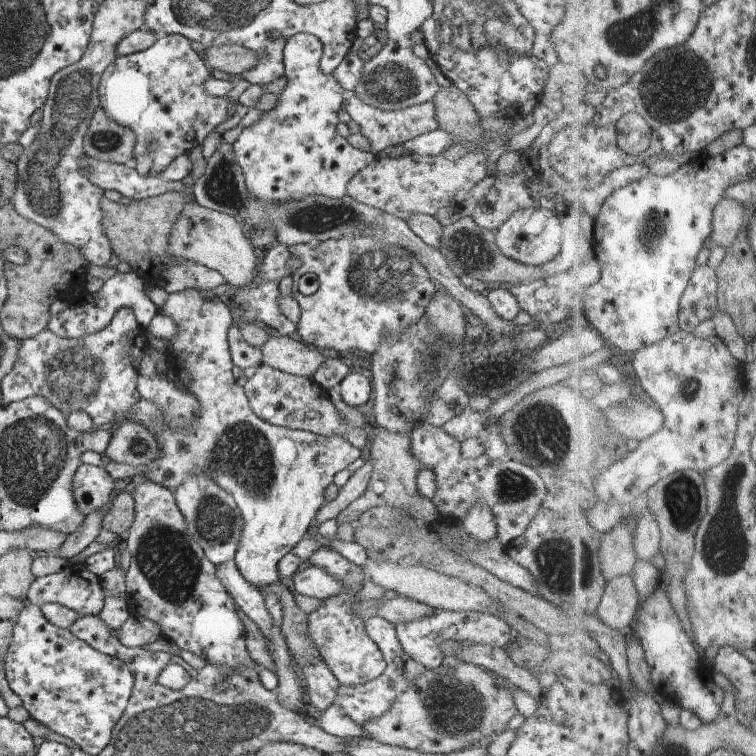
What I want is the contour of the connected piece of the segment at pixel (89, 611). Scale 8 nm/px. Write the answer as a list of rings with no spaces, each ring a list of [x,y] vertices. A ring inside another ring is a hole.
[[[84,564],[68,565],[60,572],[35,578],[27,592],[28,600],[32,605],[41,607],[48,603],[58,603],[70,610],[75,610],[80,617],[98,615],[104,607],[105,596],[99,577],[90,572]]]

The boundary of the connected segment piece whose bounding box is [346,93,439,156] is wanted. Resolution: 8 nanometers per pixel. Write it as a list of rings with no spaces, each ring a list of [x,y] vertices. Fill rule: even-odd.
[[[347,93],[346,112],[350,114],[361,128],[361,133],[368,138],[371,144],[371,152],[376,156],[378,152],[388,148],[388,146],[398,146],[404,144],[416,136],[426,132],[432,132],[439,128],[435,117],[435,106],[432,101],[426,101],[411,107],[404,107],[397,111],[383,111],[378,107],[374,108],[361,101],[356,95]]]

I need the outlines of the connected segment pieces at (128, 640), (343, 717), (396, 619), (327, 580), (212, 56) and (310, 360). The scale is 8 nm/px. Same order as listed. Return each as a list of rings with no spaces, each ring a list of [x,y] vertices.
[[[130,614],[119,628],[120,642],[127,647],[141,647],[144,644],[152,644],[160,638],[164,638],[164,634],[158,623],[144,618],[139,619],[133,614]]]
[[[330,705],[319,720],[313,721],[327,733],[345,738],[370,737],[361,725],[357,725],[339,705]]]
[[[399,595],[382,605],[378,610],[377,616],[385,618],[389,623],[397,626],[400,623],[420,620],[422,617],[427,617],[434,613],[435,610],[431,605]]]
[[[312,565],[301,569],[301,572],[297,571],[288,583],[294,592],[319,598],[321,601],[344,589],[340,581]]]
[[[222,45],[205,47],[204,62],[206,66],[226,72],[226,74],[242,74],[257,65],[257,54],[246,47],[238,45]]]
[[[289,336],[270,337],[260,348],[263,363],[291,375],[312,379],[317,368],[327,359],[316,348]]]

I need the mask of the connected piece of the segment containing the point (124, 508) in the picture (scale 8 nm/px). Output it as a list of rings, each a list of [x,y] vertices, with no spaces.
[[[130,489],[123,490],[110,504],[107,513],[102,519],[102,527],[117,538],[123,538],[133,523],[135,517],[135,502]]]

